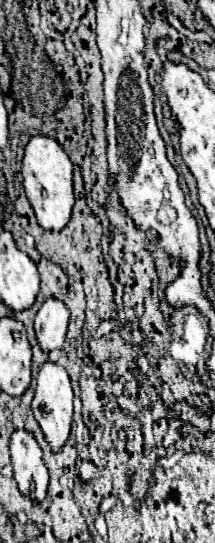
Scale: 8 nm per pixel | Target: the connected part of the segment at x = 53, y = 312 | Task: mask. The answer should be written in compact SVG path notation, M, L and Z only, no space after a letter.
M47 299L41 305L39 313L35 315L35 335L37 335L39 347L45 353L51 353L63 347L67 323L69 323L69 309L61 301Z

